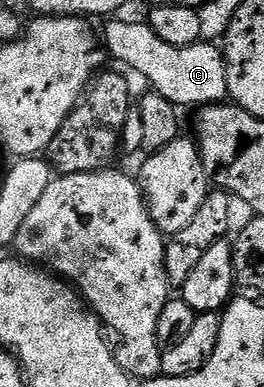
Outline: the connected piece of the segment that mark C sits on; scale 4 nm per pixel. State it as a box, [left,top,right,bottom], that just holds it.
[102,17,229,109]

